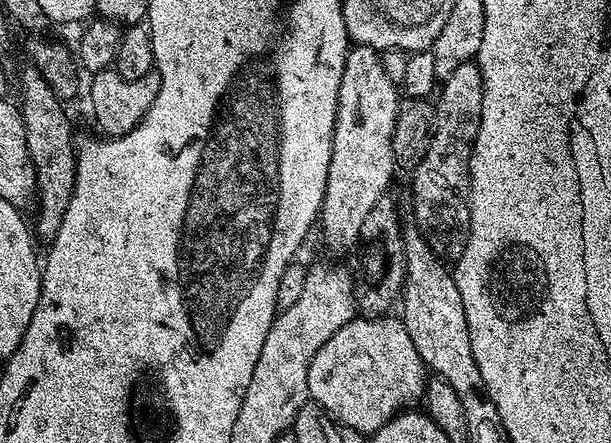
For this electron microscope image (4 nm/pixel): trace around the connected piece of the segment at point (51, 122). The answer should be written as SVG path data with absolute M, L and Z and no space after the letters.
M27 63L19 73L19 89L23 92L23 101L21 100L21 112L23 122L27 130L25 131L25 143L29 147L31 162L35 164L35 188L37 190L37 206L39 205L39 214L33 221L33 229L36 234L39 233L44 239L50 239L57 235L61 227L61 219L65 219L65 211L69 207L69 199L73 195L75 186L75 154L77 152L76 138L71 138L71 121L67 118L64 102L60 101L57 95L49 87L49 83L41 75L41 71L34 65Z

